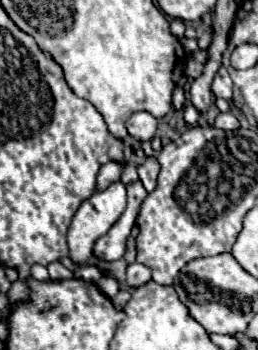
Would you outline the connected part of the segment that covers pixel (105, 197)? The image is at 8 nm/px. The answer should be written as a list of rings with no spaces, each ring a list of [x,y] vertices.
[[[112,183],[106,191],[98,191],[94,193],[90,199],[86,199],[80,209],[76,211],[76,215],[72,217],[70,229],[68,229],[68,249],[70,249],[70,259],[76,265],[84,265],[88,263],[88,259],[94,255],[94,243],[118,221],[118,217],[124,213],[126,209],[126,187],[124,183]]]

